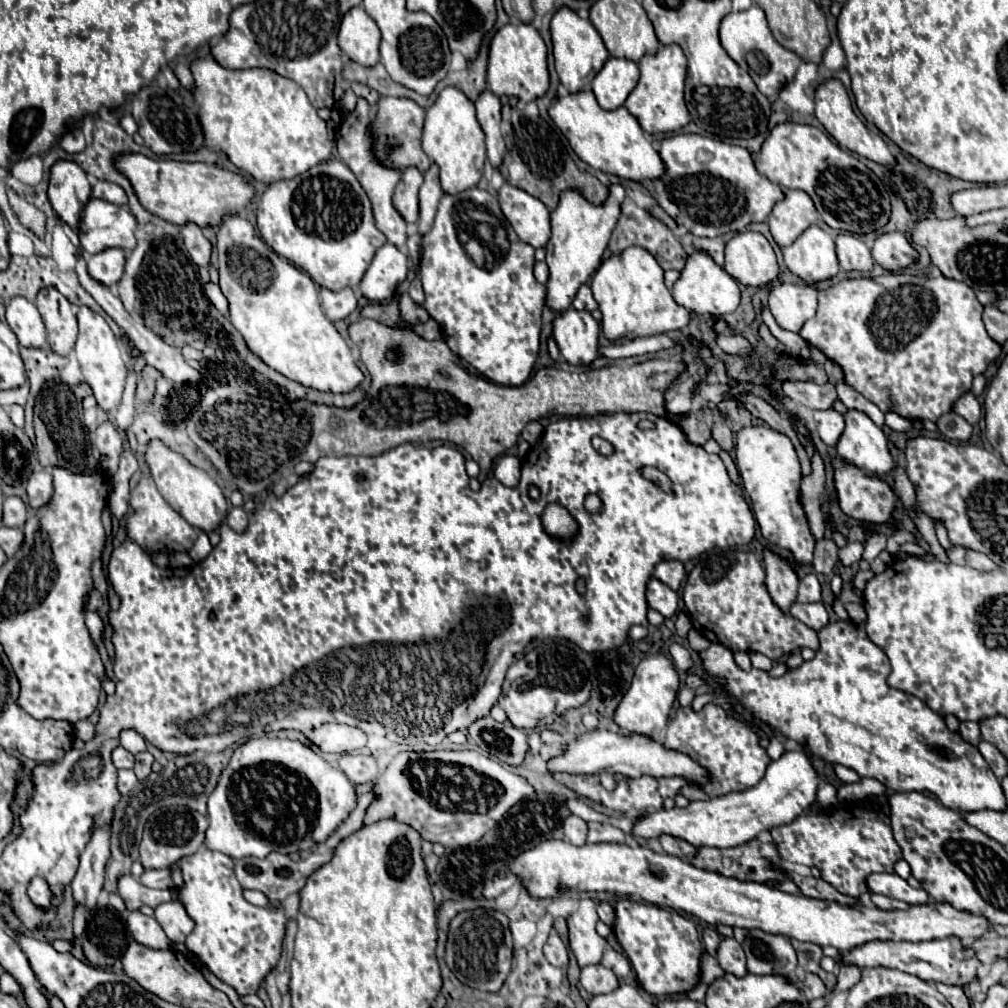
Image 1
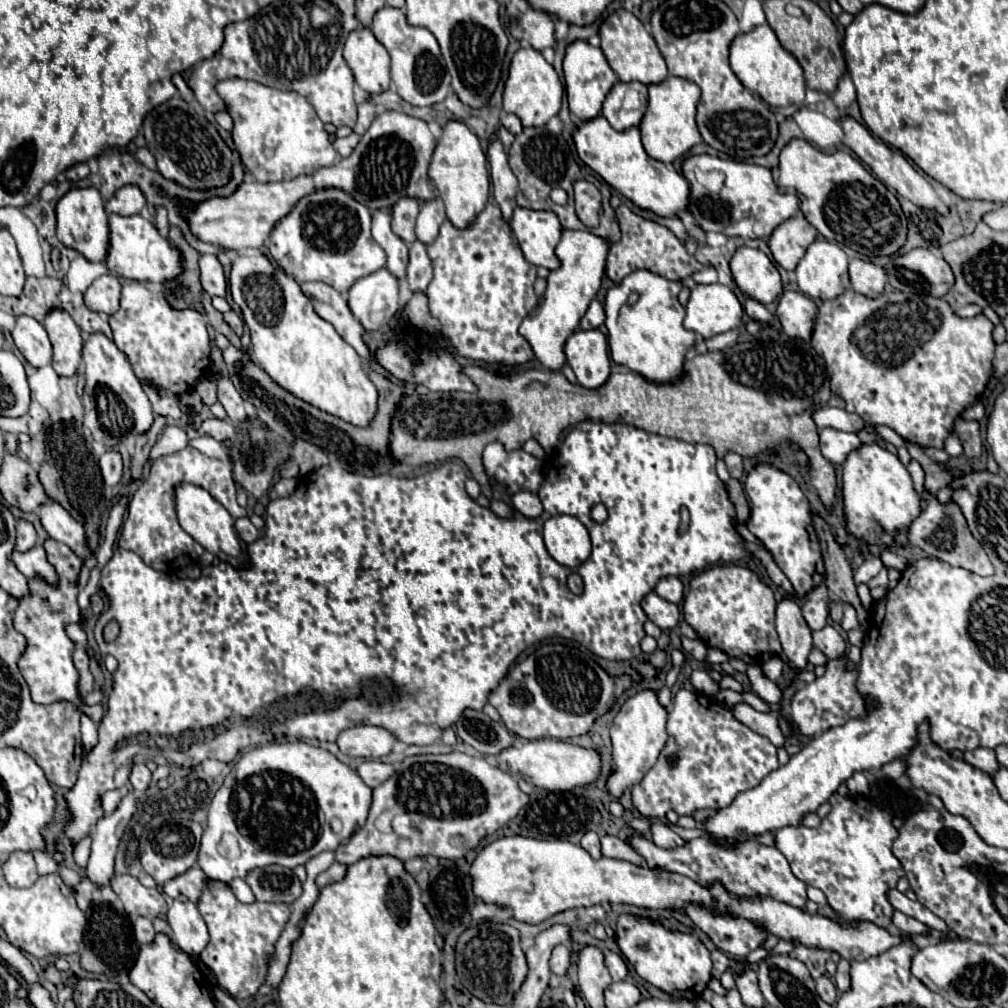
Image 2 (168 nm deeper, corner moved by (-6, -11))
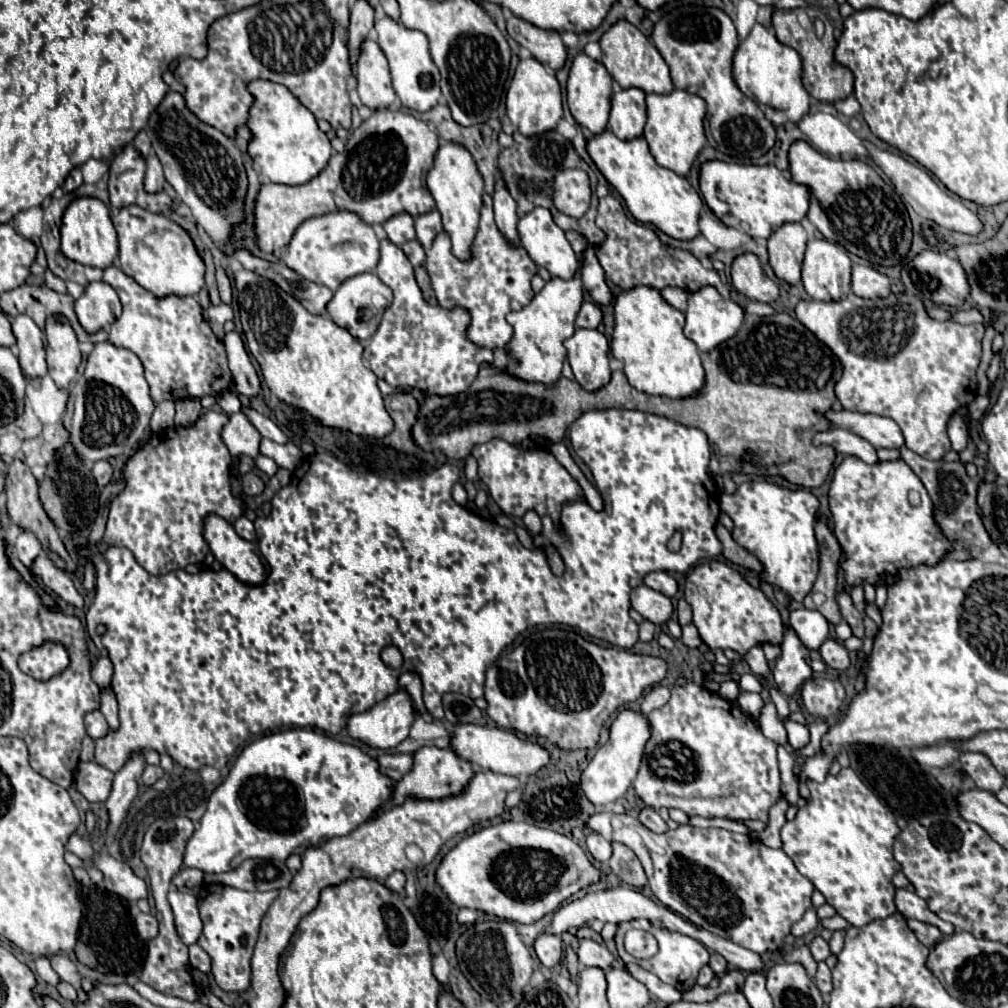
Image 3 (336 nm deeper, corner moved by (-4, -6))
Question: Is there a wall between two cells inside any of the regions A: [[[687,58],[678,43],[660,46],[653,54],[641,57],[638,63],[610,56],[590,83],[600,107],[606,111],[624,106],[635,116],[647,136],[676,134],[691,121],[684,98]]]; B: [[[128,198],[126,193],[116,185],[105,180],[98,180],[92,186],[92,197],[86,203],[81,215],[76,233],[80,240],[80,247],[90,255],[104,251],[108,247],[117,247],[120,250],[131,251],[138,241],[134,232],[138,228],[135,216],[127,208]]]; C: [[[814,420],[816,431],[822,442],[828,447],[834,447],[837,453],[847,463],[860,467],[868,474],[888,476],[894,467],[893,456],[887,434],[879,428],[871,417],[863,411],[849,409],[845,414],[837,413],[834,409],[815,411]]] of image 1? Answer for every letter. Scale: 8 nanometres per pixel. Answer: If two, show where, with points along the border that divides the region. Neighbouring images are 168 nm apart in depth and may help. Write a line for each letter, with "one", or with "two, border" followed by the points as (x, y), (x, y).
A: two, border (638, 63), (639, 75), (636, 84), (622, 102), (623, 105)
B: two, border (92, 197), (102, 198), (115, 204), (126, 206)
C: two, border (844, 414), (844, 427), (834, 447)

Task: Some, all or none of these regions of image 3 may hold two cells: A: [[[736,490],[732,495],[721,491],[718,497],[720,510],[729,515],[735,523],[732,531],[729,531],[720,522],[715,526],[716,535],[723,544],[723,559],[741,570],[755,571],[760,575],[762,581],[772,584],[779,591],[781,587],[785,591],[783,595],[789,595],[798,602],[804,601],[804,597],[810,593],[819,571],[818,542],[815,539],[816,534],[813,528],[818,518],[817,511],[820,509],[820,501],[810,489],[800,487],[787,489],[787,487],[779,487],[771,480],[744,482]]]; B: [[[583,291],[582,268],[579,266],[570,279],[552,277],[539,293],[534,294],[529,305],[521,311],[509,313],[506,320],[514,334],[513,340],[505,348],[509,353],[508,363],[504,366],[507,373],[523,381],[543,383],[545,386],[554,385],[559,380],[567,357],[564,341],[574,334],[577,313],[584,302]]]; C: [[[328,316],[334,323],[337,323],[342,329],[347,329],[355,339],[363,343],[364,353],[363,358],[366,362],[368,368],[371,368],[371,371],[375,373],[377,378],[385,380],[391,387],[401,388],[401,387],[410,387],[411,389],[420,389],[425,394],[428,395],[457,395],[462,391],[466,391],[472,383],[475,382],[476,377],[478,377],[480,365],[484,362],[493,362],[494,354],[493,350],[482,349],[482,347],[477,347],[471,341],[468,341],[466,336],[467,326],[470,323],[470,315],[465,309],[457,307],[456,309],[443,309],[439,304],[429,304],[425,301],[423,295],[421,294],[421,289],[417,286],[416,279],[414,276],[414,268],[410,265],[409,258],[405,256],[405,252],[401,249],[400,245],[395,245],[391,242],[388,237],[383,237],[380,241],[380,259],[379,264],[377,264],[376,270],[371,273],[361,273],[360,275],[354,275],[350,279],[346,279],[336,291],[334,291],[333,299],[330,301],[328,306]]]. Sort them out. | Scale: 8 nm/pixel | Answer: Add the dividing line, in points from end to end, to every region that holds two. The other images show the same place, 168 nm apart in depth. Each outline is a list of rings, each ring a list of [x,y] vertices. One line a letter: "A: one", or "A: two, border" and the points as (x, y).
A: two, border (732, 531), (732, 536), (762, 564), (763, 570), (760, 574)
B: one
C: two, border (373, 273), (390, 289), (392, 299), (382, 313), (374, 333), (363, 343)

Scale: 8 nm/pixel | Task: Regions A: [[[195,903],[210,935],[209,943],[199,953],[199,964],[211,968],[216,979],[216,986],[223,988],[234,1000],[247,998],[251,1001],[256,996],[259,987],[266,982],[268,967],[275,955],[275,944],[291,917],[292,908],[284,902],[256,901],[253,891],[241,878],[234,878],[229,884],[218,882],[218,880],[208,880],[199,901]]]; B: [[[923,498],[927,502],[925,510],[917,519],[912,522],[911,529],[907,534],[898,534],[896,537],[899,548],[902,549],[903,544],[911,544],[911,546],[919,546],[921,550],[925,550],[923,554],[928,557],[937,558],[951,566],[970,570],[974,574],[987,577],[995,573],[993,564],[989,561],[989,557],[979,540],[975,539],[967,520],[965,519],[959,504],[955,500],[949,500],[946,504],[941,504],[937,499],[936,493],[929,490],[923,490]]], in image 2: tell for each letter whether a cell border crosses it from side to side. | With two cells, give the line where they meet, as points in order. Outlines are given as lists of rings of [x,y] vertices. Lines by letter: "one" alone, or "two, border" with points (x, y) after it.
A: two, border (228, 884), (232, 893), (241, 901), (255, 901)
B: one

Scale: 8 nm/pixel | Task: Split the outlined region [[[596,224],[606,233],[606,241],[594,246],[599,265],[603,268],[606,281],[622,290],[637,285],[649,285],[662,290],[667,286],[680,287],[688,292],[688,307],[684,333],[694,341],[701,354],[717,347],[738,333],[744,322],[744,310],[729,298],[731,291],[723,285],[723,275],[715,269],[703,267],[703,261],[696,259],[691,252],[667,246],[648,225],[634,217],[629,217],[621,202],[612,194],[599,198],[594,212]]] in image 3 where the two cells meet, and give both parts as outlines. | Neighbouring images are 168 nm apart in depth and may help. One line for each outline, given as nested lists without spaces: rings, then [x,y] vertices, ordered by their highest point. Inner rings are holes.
[[[612,194],[599,198],[599,205],[594,212],[596,224],[606,233],[606,241],[594,246],[599,265],[603,268],[606,281],[610,281],[622,290],[637,285],[649,285],[662,290],[667,286],[680,287],[687,292],[695,292],[701,287],[717,288],[723,297],[729,297],[731,291],[723,285],[723,275],[715,269],[703,267],[703,261],[696,259],[691,252],[667,246],[657,233],[648,225],[634,217],[629,217],[621,202]]]
[[[712,286],[701,287],[698,291],[688,292],[688,307],[684,311],[686,318],[684,333],[694,341],[701,354],[717,347],[738,333],[744,322],[744,310],[729,298],[725,298]]]

